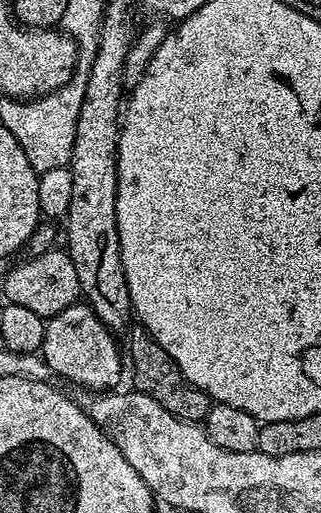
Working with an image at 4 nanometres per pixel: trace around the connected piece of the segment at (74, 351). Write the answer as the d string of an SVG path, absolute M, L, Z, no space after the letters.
M78 300L73 306L64 308L58 315L46 321L45 335L39 353L56 377L58 374L59 377L66 378L67 381L74 382L77 386L85 386L81 388L89 392L109 392L120 387L117 385L121 382L121 358L123 362L122 347L120 350L113 338L116 338L114 331L105 327L103 320L99 320L99 316L90 306Z

